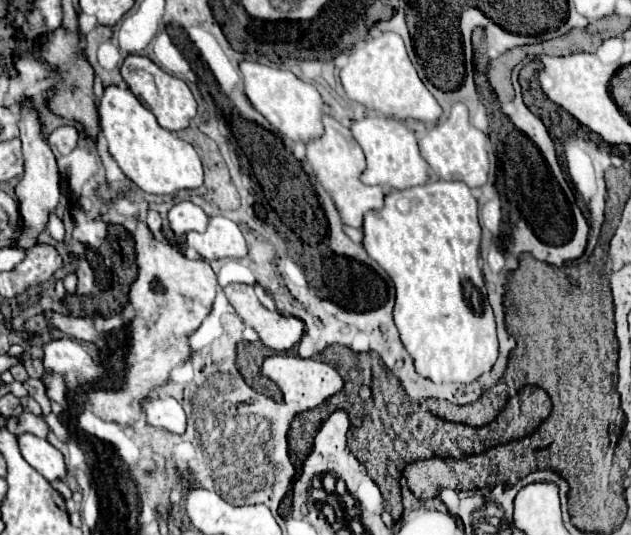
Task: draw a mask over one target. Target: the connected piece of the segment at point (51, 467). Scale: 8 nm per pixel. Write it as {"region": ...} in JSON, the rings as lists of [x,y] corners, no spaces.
{"region":[[[23,433],[17,437],[23,459],[37,469],[45,479],[63,479],[67,475],[67,467],[61,451],[57,451],[47,439],[35,437],[31,433]]]}

